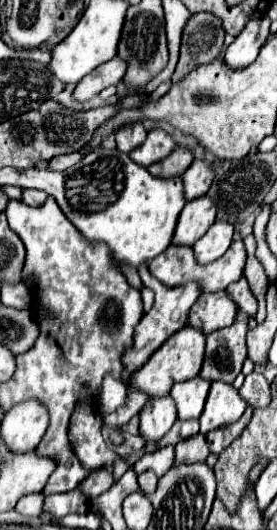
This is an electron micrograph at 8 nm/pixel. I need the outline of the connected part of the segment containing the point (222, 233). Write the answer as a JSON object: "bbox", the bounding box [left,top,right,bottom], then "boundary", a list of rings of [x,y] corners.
{"bbox":[194,221,234,265],"boundary":[[[216,221],[206,231],[206,235],[194,243],[194,257],[198,259],[198,263],[206,265],[220,259],[232,243],[232,233],[234,233],[234,227],[230,223]]]}

